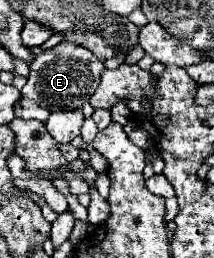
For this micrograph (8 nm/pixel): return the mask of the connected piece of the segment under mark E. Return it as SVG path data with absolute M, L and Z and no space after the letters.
M63 40L55 48L41 52L31 62L29 68L31 68L31 74L27 78L27 84L21 90L23 98L35 100L37 104L53 112L53 110L79 110L95 92L101 80L101 70L105 66L103 66L103 60L97 58L93 52L89 52L85 46Z

